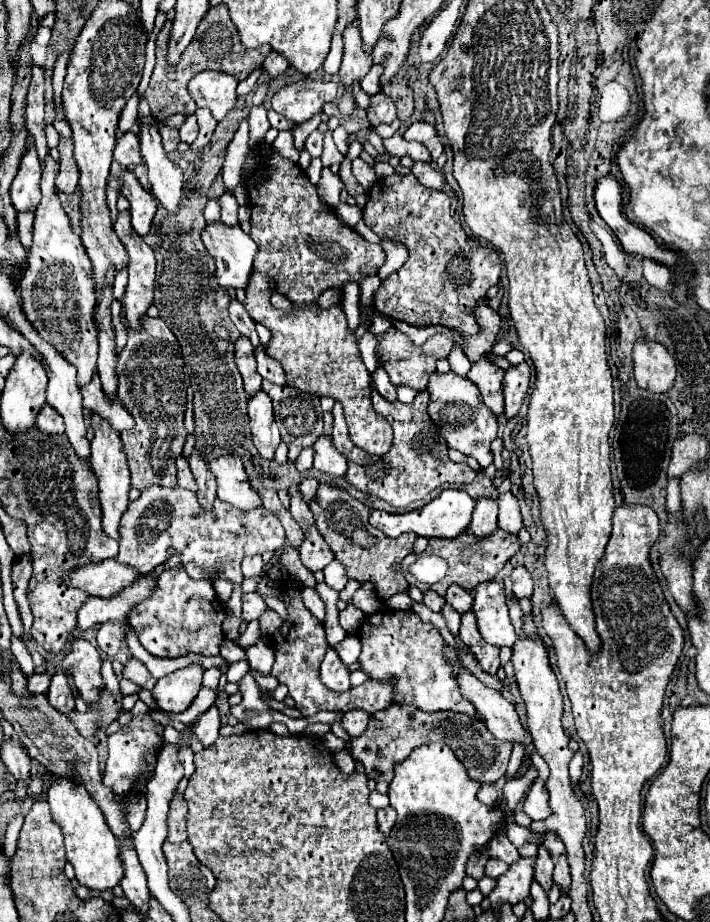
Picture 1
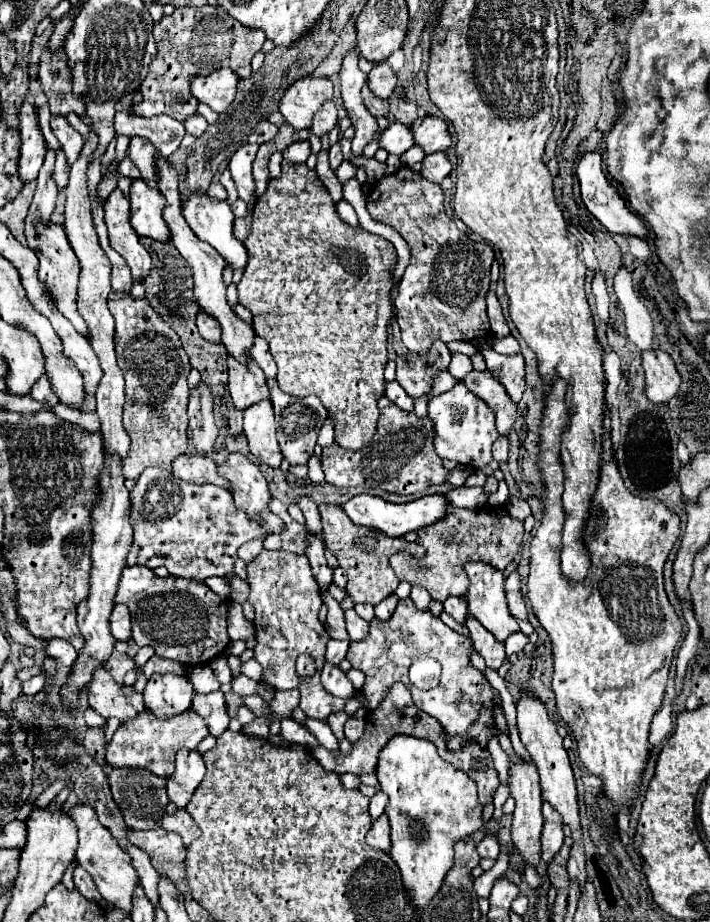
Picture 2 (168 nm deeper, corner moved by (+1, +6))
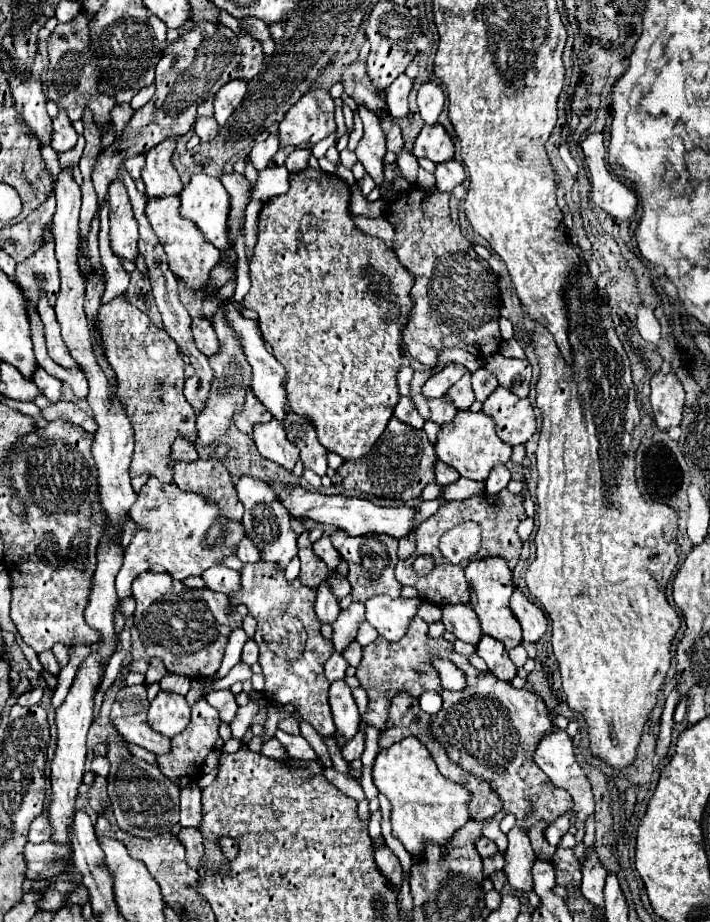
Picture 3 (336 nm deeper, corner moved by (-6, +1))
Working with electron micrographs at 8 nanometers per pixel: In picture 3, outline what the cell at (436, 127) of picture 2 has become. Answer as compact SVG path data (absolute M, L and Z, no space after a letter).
M423 125L419 137L415 139L413 153L415 157L427 157L433 163L441 163L455 155L455 145L443 125Z

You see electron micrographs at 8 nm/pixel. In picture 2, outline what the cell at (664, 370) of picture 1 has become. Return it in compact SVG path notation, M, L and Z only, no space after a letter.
M660 350L642 352L642 366L646 372L646 396L654 404L666 404L680 388L680 376L674 360Z

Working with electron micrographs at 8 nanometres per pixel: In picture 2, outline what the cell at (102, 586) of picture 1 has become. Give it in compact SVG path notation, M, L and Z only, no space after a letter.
M126 566L114 602L130 608L132 638L138 646L152 646L158 656L178 660L184 666L204 666L228 646L228 600L198 580L158 578L150 568Z

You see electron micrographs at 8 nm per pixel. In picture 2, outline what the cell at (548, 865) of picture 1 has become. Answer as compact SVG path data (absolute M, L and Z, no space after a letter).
M544 802L544 828L542 828L542 860L550 862L554 854L562 848L564 832L562 832L562 816Z

